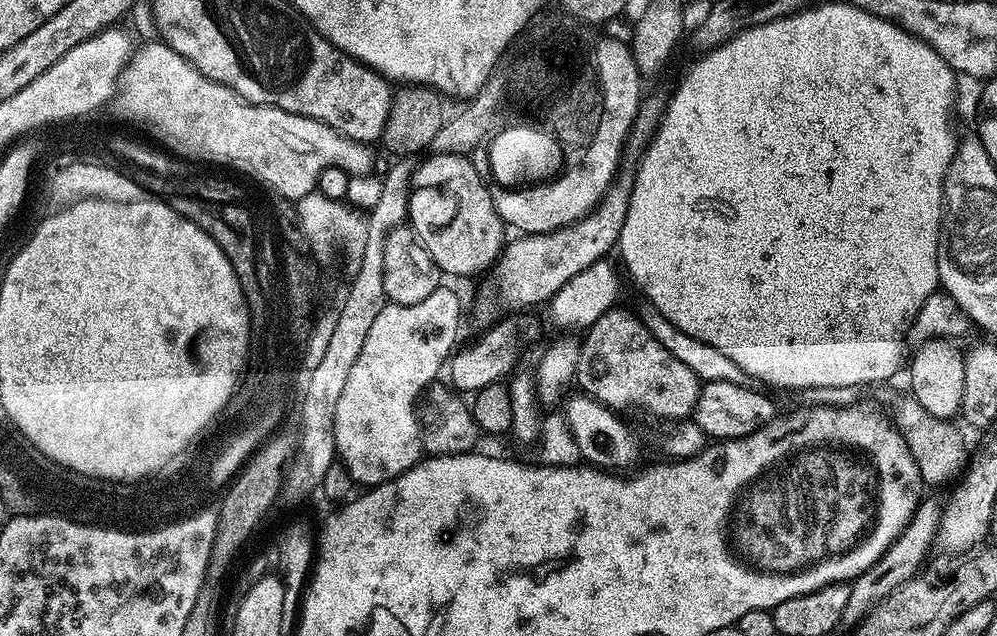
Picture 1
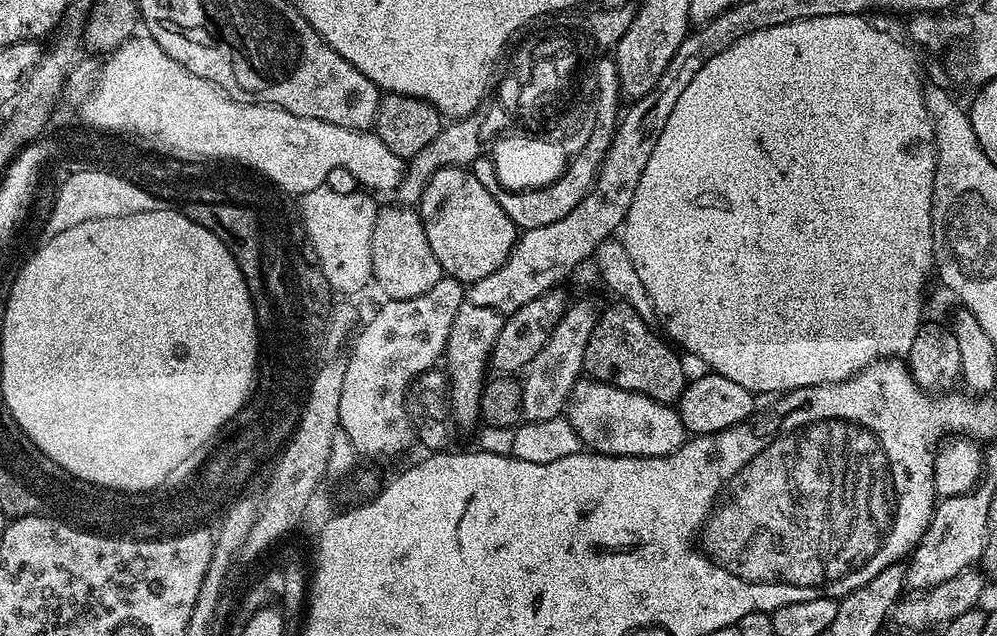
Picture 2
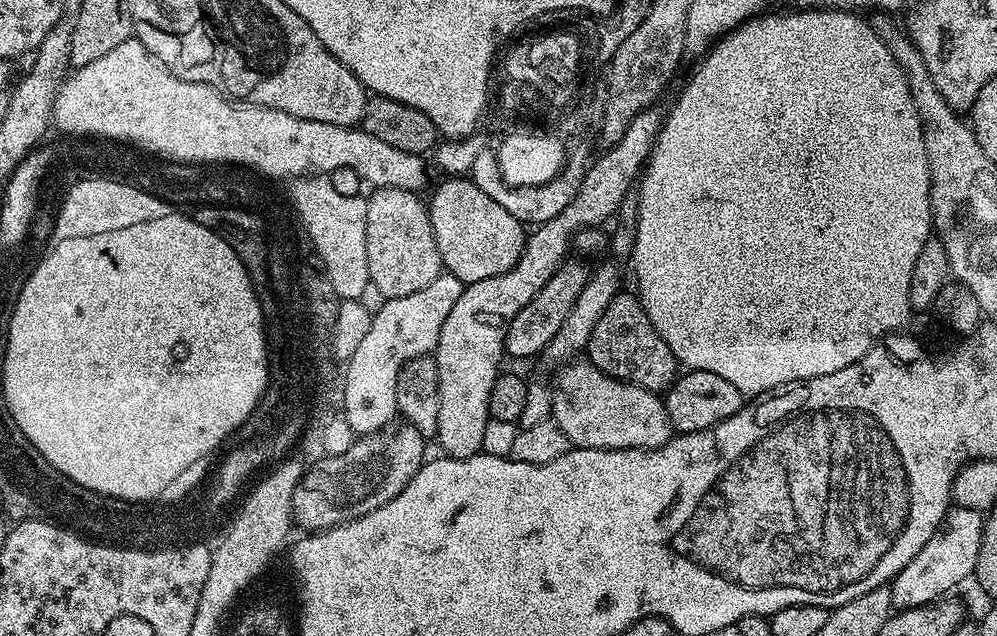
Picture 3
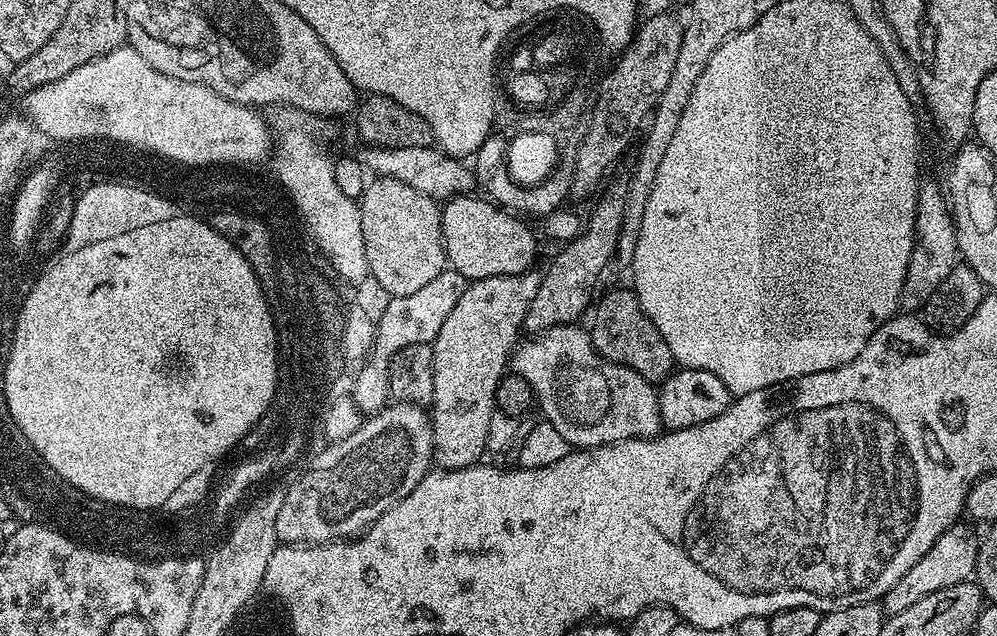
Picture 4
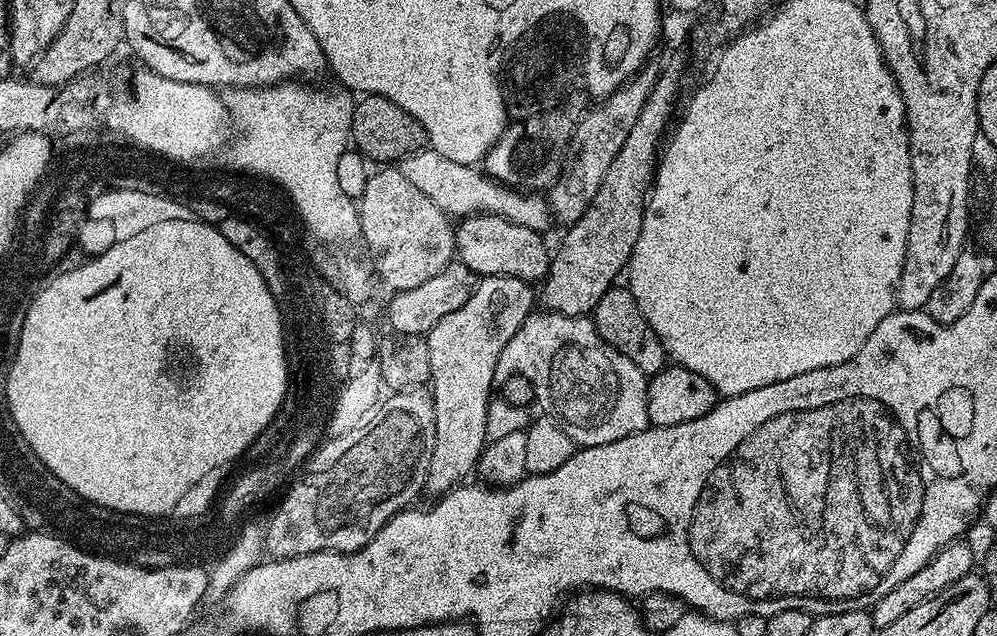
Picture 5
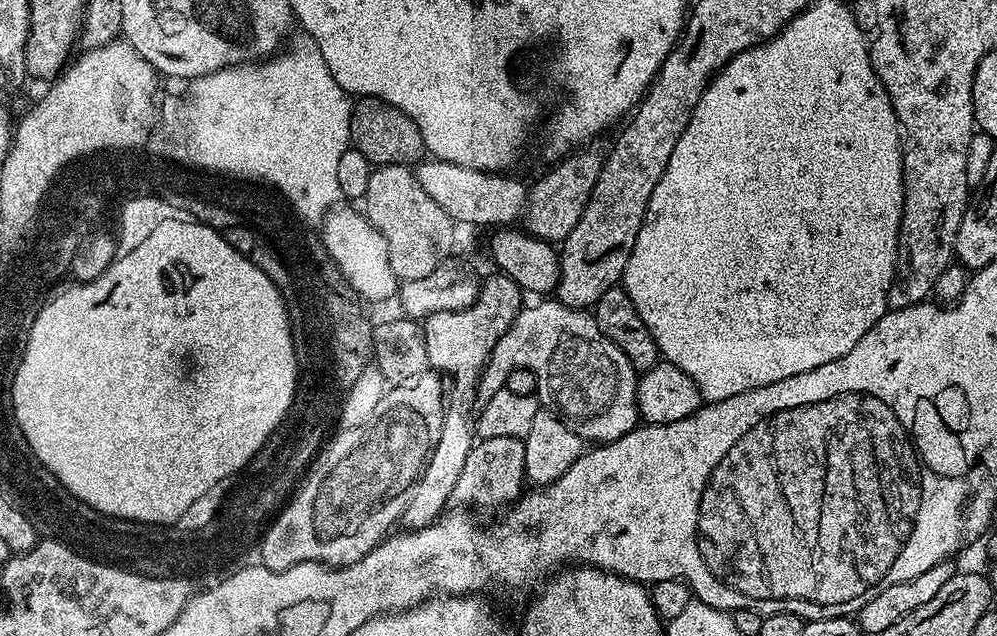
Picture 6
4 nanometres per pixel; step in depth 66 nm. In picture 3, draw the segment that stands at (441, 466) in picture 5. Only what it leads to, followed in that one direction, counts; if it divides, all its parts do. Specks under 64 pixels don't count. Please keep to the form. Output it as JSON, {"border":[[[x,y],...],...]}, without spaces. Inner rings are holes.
{"border":[[[655,107],[644,109],[635,116],[628,127],[628,134],[624,136],[614,149],[607,149],[601,157],[593,159],[587,165],[584,180],[574,199],[560,214],[550,218],[544,223],[537,223],[527,233],[522,245],[522,251],[514,267],[494,278],[486,278],[481,282],[474,282],[465,287],[464,293],[454,307],[450,310],[446,322],[442,322],[442,334],[438,338],[438,346],[435,350],[436,365],[438,366],[438,378],[440,379],[440,393],[438,394],[438,430],[435,439],[440,440],[440,452],[445,456],[454,458],[470,458],[477,455],[482,449],[482,434],[486,432],[486,422],[489,420],[488,398],[490,386],[496,381],[498,369],[501,367],[500,358],[504,356],[504,336],[507,332],[508,323],[518,310],[522,310],[525,302],[534,295],[554,273],[561,264],[565,263],[567,252],[570,252],[572,236],[580,228],[594,228],[603,225],[607,216],[615,217],[620,211],[622,202],[629,199],[631,190],[637,183],[642,169],[647,165],[648,158],[652,154],[652,146],[660,134],[662,123],[661,113],[655,112]]]}

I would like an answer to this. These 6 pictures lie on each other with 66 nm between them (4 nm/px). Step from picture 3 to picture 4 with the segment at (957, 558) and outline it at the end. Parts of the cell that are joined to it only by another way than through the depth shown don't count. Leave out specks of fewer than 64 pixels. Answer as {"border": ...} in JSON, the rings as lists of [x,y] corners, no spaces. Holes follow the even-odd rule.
{"border":[[[964,522],[950,525],[948,531],[938,538],[938,542],[934,542],[934,546],[930,546],[930,550],[926,550],[926,554],[922,554],[922,558],[918,558],[918,562],[914,562],[910,570],[906,570],[906,574],[902,574],[902,578],[898,578],[894,586],[890,586],[890,590],[882,597],[883,611],[888,616],[902,614],[902,610],[910,610],[914,602],[922,602],[922,598],[926,598],[926,594],[934,594],[934,590],[946,590],[946,586],[972,580],[980,541],[978,532],[976,536],[975,530],[967,528]]]}

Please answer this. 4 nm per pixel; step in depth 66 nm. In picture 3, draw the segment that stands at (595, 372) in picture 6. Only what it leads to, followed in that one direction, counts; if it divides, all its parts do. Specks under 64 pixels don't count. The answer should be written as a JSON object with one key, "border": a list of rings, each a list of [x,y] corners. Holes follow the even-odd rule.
{"border":[[[590,362],[584,364],[565,363],[564,369],[550,384],[552,413],[551,419],[561,428],[569,445],[577,448],[657,448],[672,439],[674,429],[666,414],[663,399],[657,393],[646,390],[637,384],[628,384],[625,380],[616,380]]]}

